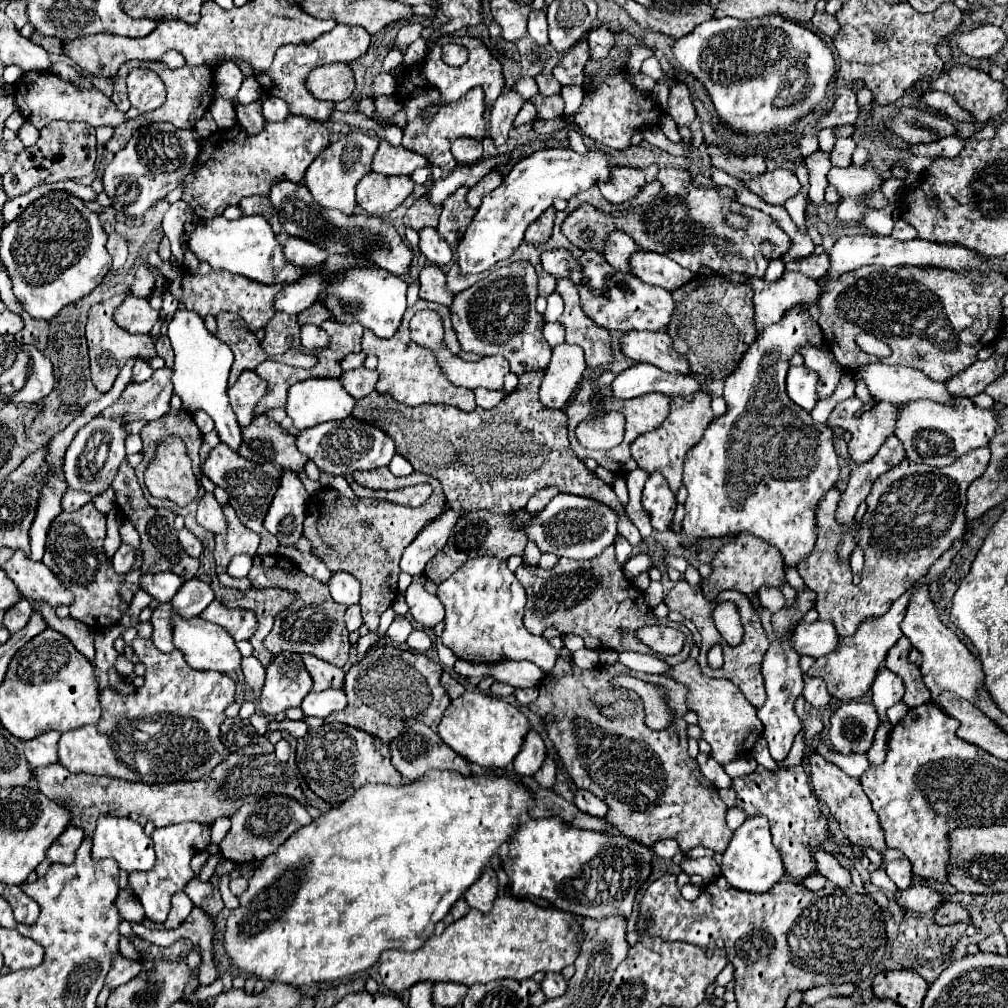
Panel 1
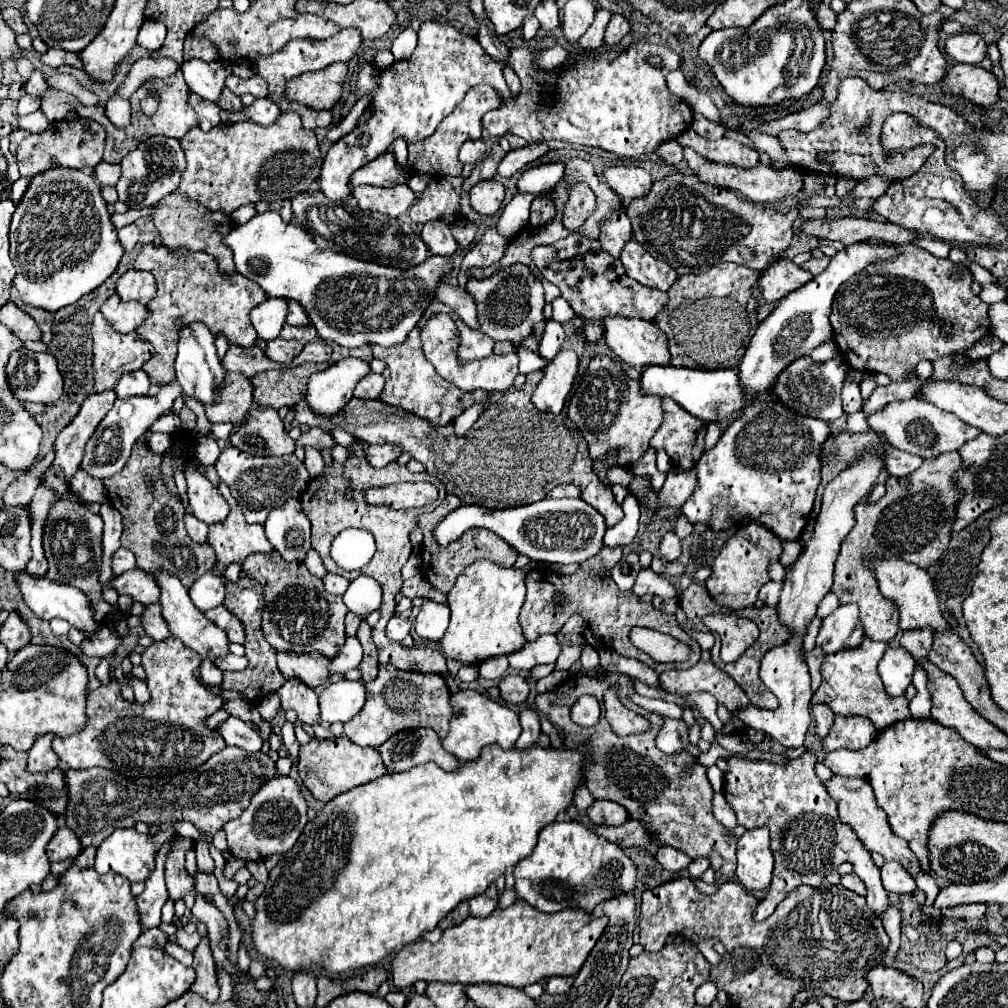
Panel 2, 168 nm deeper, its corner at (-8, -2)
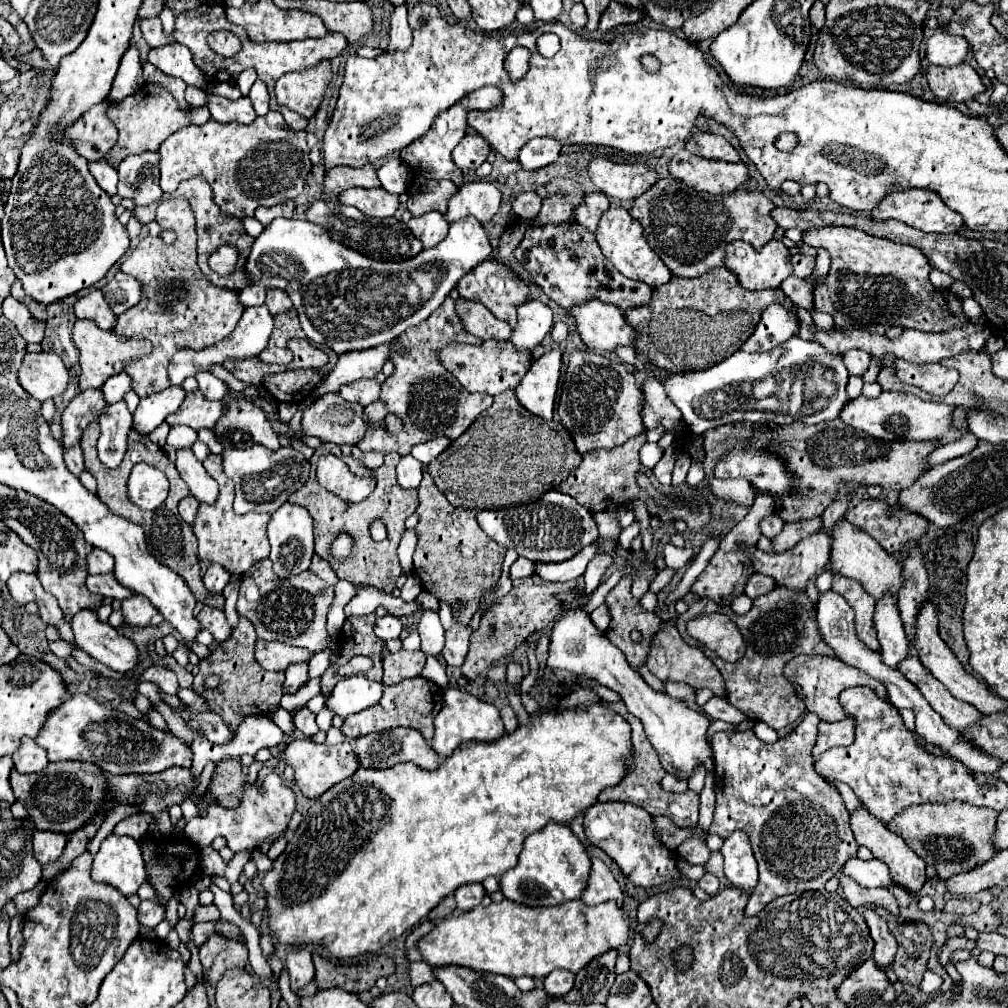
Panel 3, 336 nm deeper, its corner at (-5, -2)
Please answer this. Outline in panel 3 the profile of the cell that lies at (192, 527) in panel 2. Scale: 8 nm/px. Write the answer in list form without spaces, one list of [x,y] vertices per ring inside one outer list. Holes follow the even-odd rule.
[[[187,496],[185,500],[179,502],[179,516],[187,522],[187,524],[193,524],[195,516],[197,516],[197,510],[199,510],[199,502],[193,498],[193,496]]]

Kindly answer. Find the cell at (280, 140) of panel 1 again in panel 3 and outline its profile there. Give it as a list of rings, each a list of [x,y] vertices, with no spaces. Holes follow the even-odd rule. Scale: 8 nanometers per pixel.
[[[269,112],[267,116],[259,116],[253,124],[243,126],[243,124],[219,124],[213,118],[205,122],[203,126],[185,126],[179,132],[175,132],[161,148],[161,188],[163,192],[173,192],[179,182],[193,178],[193,176],[203,176],[211,188],[213,188],[213,200],[215,204],[229,216],[253,216],[257,206],[275,206],[281,204],[283,200],[297,198],[305,182],[313,170],[313,164],[309,160],[309,146],[305,140],[305,132],[295,132],[287,128],[283,116],[279,112]]]

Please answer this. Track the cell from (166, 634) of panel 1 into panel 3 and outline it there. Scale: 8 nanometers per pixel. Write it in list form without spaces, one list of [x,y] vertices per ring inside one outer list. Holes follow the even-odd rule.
[[[135,594],[127,600],[123,600],[123,618],[125,624],[145,628],[145,626],[159,626],[163,622],[163,616],[157,612],[157,608],[141,594]]]

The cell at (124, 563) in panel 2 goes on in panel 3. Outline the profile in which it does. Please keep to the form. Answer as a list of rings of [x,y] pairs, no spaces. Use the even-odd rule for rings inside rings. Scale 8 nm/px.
[[[93,548],[93,552],[87,556],[87,568],[89,574],[103,574],[103,572],[113,572],[115,560],[111,560],[111,554],[107,554],[105,550]]]

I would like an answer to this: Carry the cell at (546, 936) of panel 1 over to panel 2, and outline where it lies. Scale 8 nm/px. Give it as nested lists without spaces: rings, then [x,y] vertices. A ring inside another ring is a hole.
[[[516,900],[508,908],[496,908],[486,918],[468,916],[462,924],[446,928],[442,932],[442,938],[436,944],[420,940],[420,942],[404,946],[392,960],[392,980],[398,988],[412,986],[416,980],[432,982],[432,980],[438,980],[438,976],[448,976],[448,980],[444,982],[458,982],[464,986],[490,982],[490,984],[506,984],[514,988],[524,988],[528,984],[534,984],[550,976],[576,976],[576,972],[586,962],[590,950],[598,942],[598,936],[602,936],[602,932],[606,930],[606,924],[608,924],[606,916],[596,918],[590,912],[584,912],[582,908],[566,908],[556,914],[544,914],[532,908],[530,904]]]

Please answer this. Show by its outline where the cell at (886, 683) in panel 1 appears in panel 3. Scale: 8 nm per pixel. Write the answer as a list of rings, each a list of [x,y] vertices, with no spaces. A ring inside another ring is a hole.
[[[885,596],[883,600],[877,600],[875,628],[877,628],[877,638],[881,642],[879,654],[881,654],[883,664],[897,670],[899,662],[907,658],[909,642],[907,642],[907,636],[903,630],[903,622],[899,618],[895,598]]]

